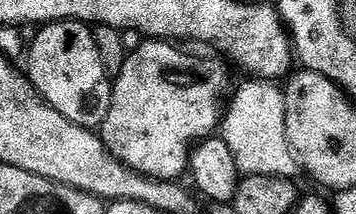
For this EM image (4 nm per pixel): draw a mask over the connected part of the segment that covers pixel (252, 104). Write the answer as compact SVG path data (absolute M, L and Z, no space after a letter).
M261 78L245 81L224 110L219 135L227 143L242 176L278 176L282 172L282 157L287 153L283 92L278 84Z

